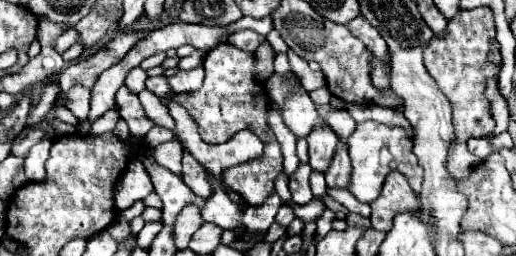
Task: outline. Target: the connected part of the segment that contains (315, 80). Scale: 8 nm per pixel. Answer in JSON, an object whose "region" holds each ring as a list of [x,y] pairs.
{"region":[[[287,50],[287,56],[289,56],[289,62],[291,62],[291,66],[293,66],[293,72],[299,76],[301,84],[307,92],[326,85],[324,74],[321,71],[311,70],[311,68],[307,66],[307,62],[305,62],[301,56],[297,56],[293,50]]]}

